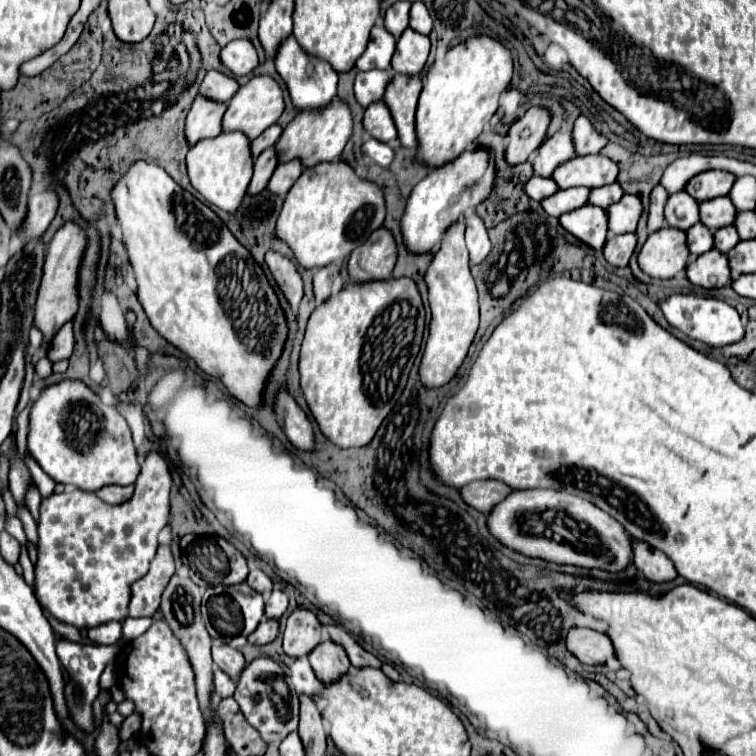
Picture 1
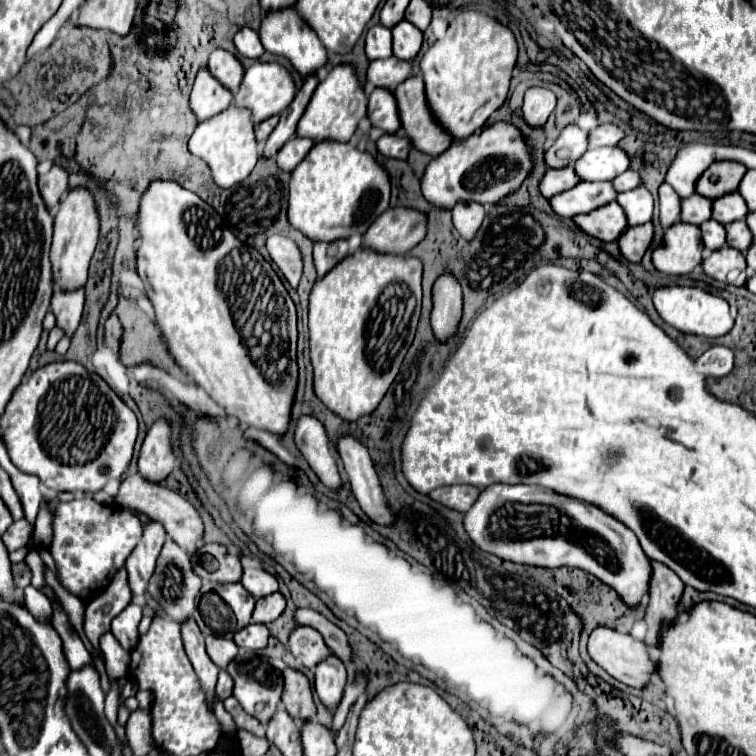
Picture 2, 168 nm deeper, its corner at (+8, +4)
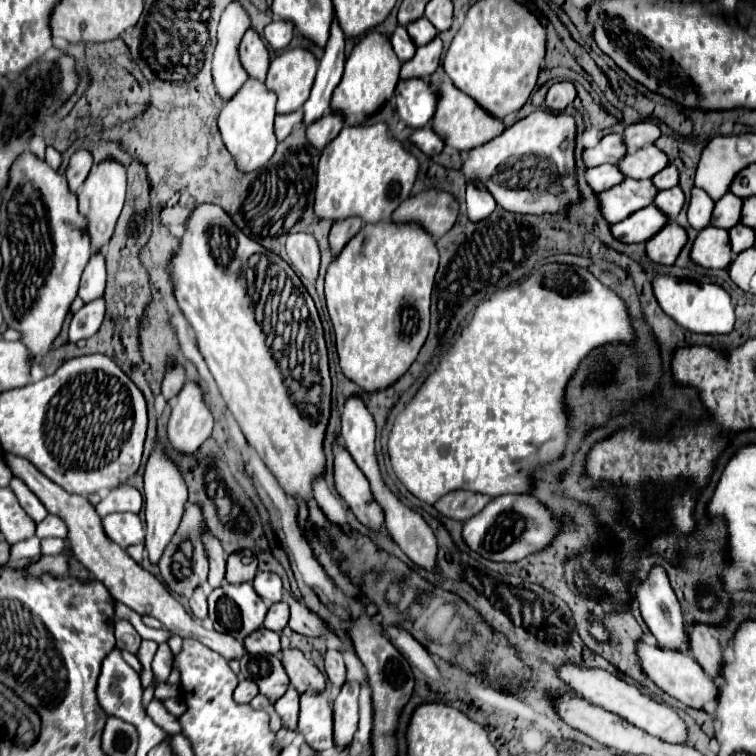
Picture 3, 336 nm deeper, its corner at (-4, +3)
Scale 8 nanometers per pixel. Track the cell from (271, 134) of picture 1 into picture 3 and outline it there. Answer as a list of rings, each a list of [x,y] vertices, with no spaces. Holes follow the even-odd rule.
[[[296,110],[292,114],[278,114],[276,124],[274,124],[276,126],[276,138],[282,142],[290,134],[290,130],[300,122],[302,122],[302,110]]]

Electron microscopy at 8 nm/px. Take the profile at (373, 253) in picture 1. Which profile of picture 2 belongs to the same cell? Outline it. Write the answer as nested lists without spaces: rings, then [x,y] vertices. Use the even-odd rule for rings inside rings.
[[[394,207],[384,211],[366,231],[362,247],[378,253],[404,255],[426,235],[426,219],[414,209]]]

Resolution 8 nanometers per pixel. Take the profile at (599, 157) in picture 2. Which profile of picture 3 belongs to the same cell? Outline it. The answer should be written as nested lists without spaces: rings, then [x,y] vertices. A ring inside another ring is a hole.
[[[654,144],[652,146],[644,146],[634,154],[628,154],[622,162],[620,162],[620,170],[624,172],[626,178],[652,178],[654,174],[658,174],[660,170],[664,170],[664,166],[670,164],[668,154],[664,154],[662,150],[658,150]]]

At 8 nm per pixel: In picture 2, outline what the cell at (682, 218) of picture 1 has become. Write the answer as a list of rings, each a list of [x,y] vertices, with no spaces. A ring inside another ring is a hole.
[[[692,195],[680,201],[680,221],[700,225],[710,219],[712,213],[712,201],[702,195]]]

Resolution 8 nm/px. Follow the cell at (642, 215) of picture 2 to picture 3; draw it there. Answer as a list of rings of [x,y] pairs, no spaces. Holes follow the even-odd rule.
[[[680,186],[670,188],[670,190],[660,190],[658,196],[656,196],[656,200],[654,200],[654,204],[664,214],[668,214],[670,220],[674,220],[680,214],[680,210],[684,208],[684,202],[686,202],[686,196],[684,196],[684,192],[682,192]]]

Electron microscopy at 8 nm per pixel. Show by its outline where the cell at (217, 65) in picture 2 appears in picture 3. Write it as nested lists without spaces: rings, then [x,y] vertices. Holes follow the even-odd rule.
[[[250,28],[242,38],[240,60],[252,78],[258,78],[258,80],[266,78],[266,72],[270,66],[270,52],[264,38],[254,28]]]

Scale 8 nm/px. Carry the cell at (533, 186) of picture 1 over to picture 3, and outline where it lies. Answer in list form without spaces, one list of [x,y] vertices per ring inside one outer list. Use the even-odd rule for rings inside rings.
[[[604,164],[604,166],[590,168],[586,172],[586,180],[596,192],[604,192],[604,190],[620,184],[624,180],[624,176],[620,174],[620,168],[616,164]]]

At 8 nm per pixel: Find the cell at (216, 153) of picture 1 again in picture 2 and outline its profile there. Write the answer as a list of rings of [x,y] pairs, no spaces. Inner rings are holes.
[[[230,105],[224,113],[202,121],[196,131],[192,133],[188,141],[188,151],[202,161],[206,161],[212,181],[218,189],[232,189],[240,181],[244,181],[250,171],[254,169],[256,161],[260,159],[258,153],[258,143],[254,139],[254,123],[252,123],[252,113],[248,109],[238,109]]]

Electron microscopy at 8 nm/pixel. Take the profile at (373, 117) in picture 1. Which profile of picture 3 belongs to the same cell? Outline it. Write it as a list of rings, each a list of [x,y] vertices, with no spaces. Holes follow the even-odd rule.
[[[422,78],[400,80],[396,88],[396,108],[400,120],[404,120],[412,128],[426,126],[438,104],[438,90],[432,88]]]

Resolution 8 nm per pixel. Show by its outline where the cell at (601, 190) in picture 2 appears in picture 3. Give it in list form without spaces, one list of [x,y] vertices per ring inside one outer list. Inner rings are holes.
[[[624,180],[622,184],[600,192],[602,214],[610,224],[616,224],[636,210],[642,210],[654,202],[658,188],[652,186],[652,180]]]

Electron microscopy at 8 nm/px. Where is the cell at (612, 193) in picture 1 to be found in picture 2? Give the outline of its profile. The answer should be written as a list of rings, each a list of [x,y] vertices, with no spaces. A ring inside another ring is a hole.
[[[628,169],[626,173],[622,173],[620,177],[612,179],[612,187],[616,189],[616,193],[624,193],[624,191],[630,191],[634,187],[640,185],[640,173],[638,171],[632,171]]]

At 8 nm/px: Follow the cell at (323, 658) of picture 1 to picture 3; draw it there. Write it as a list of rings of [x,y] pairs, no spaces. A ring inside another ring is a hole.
[[[346,682],[334,704],[334,742],[336,748],[348,748],[358,730],[358,690],[354,682]]]

